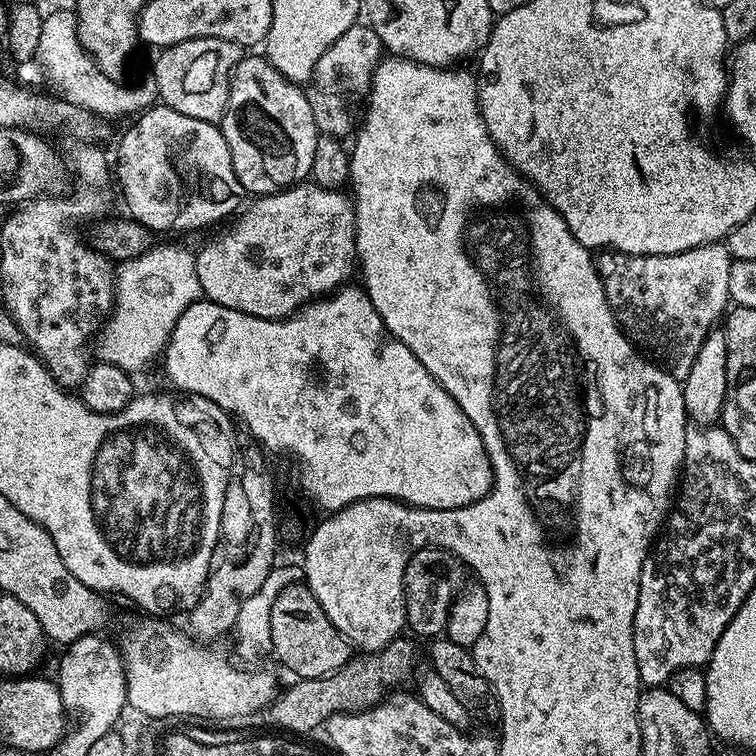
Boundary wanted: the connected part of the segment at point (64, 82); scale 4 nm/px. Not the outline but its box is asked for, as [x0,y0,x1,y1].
[35,12,158,118]

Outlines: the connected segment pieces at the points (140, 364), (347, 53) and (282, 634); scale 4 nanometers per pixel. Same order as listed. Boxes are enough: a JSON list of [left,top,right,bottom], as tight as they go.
[[95,244,201,374],[306,22,382,138],[270,582,350,680]]

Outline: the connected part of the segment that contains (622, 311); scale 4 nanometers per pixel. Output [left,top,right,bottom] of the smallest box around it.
[602,243,733,381]

